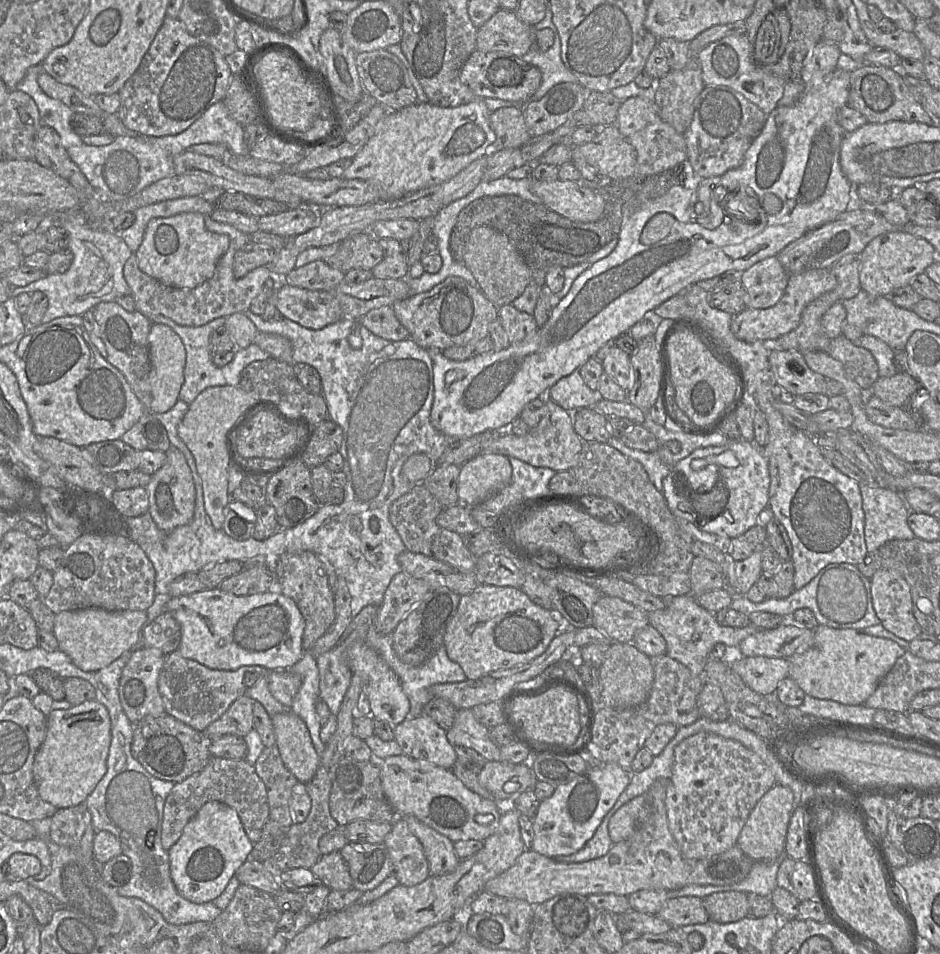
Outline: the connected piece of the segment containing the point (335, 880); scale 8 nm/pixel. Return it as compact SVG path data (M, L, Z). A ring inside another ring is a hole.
M339 851L321 855L310 870L331 890L344 891L353 888L348 865Z

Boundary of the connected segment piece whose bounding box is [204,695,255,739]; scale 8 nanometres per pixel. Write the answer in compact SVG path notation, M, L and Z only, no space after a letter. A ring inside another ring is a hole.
M247 695L240 696L218 720L206 728L205 734L210 739L224 735L244 738L254 728L254 701Z

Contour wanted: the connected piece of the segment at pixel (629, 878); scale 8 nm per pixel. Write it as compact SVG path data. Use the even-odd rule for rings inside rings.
M668 778L657 779L644 794L646 805L643 808L642 818L638 819L637 827L633 834L612 845L606 855L581 863L559 862L526 849L507 871L491 879L484 886L484 891L507 899L520 899L535 906L559 894L579 894L590 896L593 894L615 894L626 896L643 889L673 891L688 885L731 885L742 882L750 873L754 861L735 844L722 853L701 860L686 859L669 829L665 797L670 783Z

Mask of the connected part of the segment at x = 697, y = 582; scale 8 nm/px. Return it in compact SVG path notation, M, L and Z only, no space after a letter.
M695 556L692 561L690 580L691 595L693 596L726 587L726 577L721 567L700 556Z

